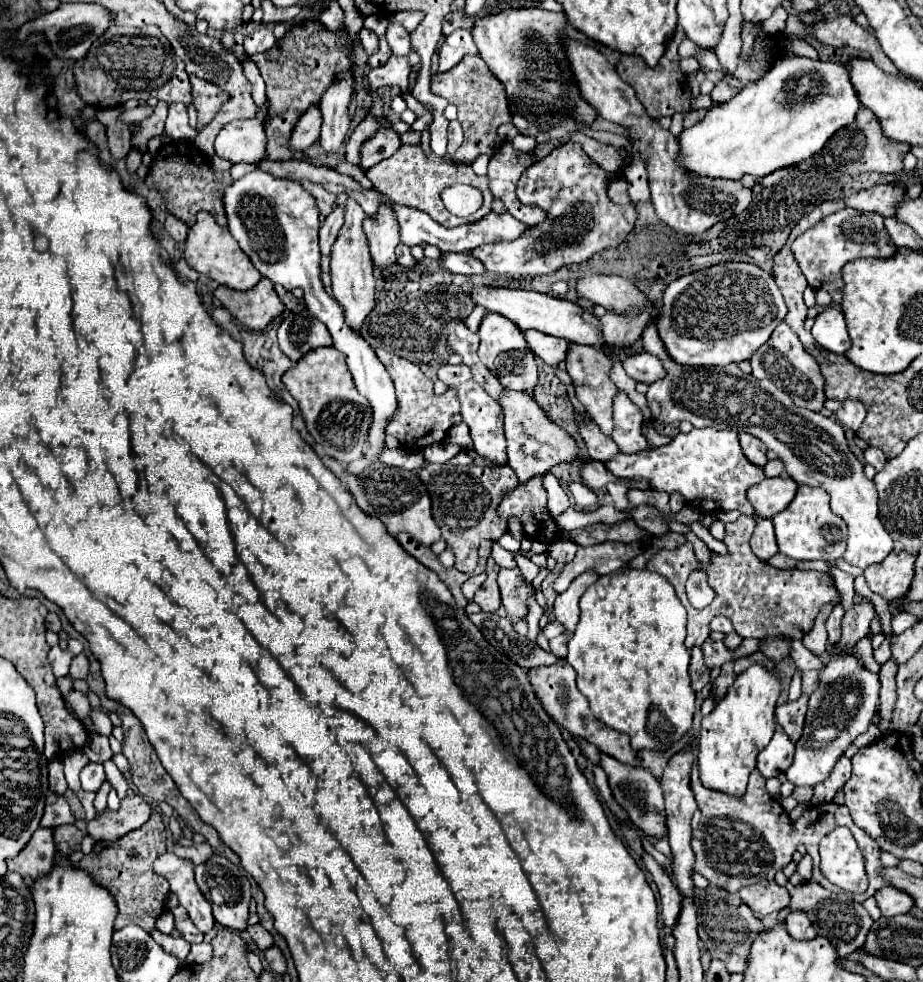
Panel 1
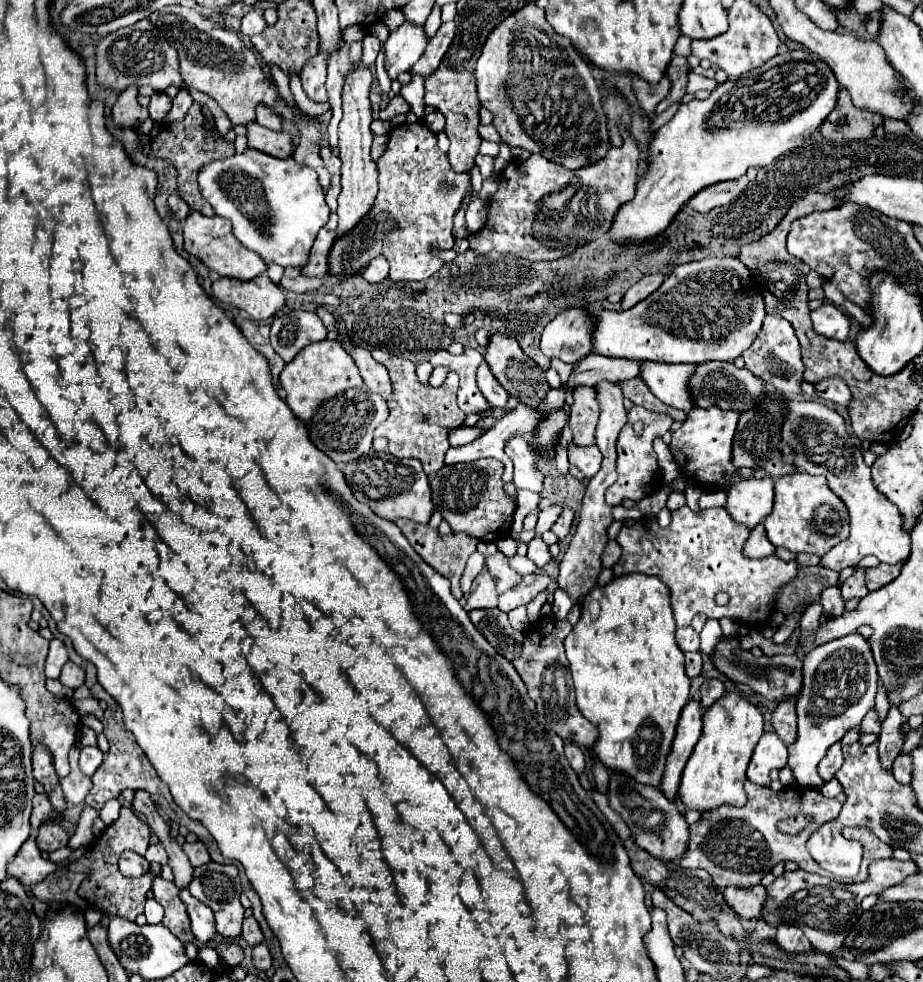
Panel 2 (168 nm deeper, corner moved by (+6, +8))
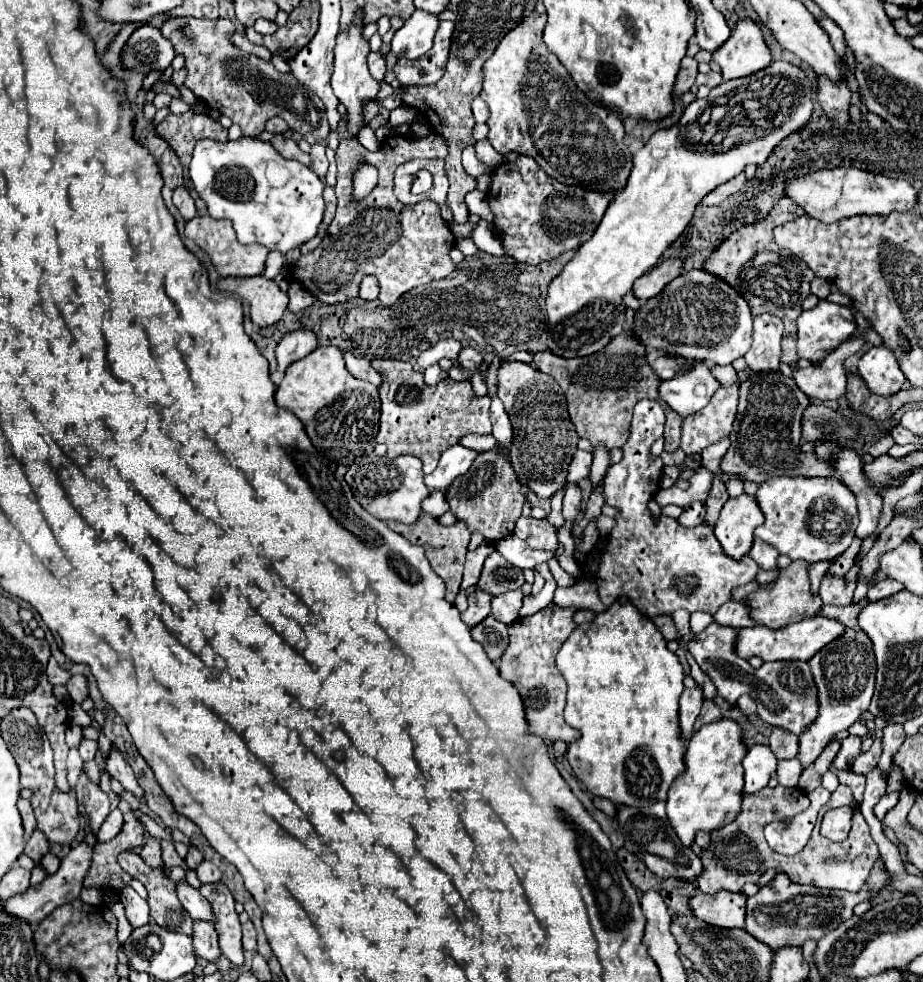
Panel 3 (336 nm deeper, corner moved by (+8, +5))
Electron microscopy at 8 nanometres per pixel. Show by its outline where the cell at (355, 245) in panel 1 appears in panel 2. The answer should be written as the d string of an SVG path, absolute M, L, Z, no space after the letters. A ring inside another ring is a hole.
M357 62L353 66L353 70L347 74L345 84L343 84L343 118L339 124L339 158L343 162L341 166L341 194L339 194L339 226L337 226L337 234L345 234L351 228L357 226L357 222L369 214L379 184L377 184L377 164L371 158L371 142L373 142L373 134L369 130L369 124L373 122L371 116L371 102L369 102L369 90L371 90L371 82L373 82L373 74L371 70L363 64Z

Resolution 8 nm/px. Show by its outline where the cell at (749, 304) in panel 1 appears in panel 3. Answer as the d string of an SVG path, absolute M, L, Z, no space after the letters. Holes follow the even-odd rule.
M691 269L681 273L669 285L665 285L665 289L659 295L647 299L647 303L637 309L631 331L633 337L641 341L649 351L657 349L663 355L683 357L687 361L703 359L711 365L729 365L749 351L751 327L753 327L753 315L749 303L727 281L723 281L713 273L707 273L705 269Z

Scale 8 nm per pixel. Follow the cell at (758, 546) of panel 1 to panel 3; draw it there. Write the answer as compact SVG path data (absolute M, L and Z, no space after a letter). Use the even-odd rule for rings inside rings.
M755 537L749 555L753 557L753 561L755 561L757 565L761 565L761 569L775 569L775 567L777 567L777 557L779 557L777 549L773 549L771 545L767 545L767 543L761 541L759 537Z

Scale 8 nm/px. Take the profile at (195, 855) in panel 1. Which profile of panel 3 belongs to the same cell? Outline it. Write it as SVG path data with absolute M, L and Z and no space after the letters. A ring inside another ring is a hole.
M201 861L195 871L201 883L217 883L221 879L221 871L211 861Z

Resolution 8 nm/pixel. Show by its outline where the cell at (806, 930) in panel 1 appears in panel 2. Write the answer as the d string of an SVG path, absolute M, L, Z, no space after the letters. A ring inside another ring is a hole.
M779 926L775 942L787 954L807 954L807 952L811 952L811 942L795 926Z

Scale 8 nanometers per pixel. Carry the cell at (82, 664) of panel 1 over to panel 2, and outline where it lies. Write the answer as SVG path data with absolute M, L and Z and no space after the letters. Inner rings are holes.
M67 662L67 664L63 666L63 670L61 670L59 680L61 680L65 686L69 686L69 688L75 690L75 688L83 686L83 682L85 682L85 672L83 672L83 668L75 666L73 662Z

